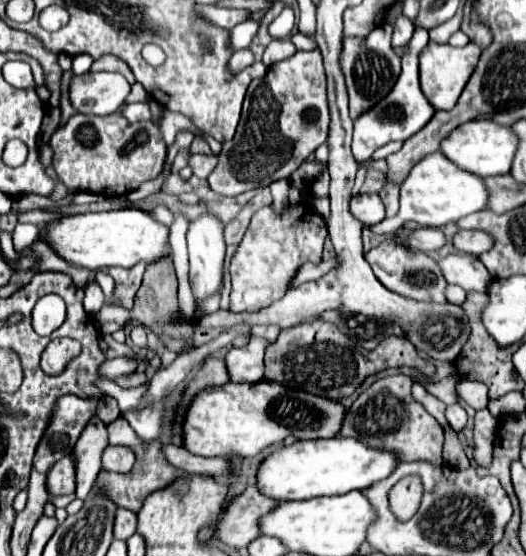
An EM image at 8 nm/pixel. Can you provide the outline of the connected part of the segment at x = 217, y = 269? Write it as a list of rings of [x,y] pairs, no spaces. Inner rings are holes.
[[[201,214],[197,220],[191,220],[189,224],[189,232],[187,232],[187,244],[189,244],[189,286],[193,290],[195,296],[195,312],[193,318],[187,318],[181,308],[179,314],[181,318],[185,318],[185,322],[189,324],[199,324],[199,320],[205,316],[199,310],[199,302],[207,300],[209,296],[217,294],[223,286],[223,260],[225,260],[225,240],[223,240],[223,226],[221,222],[213,216],[213,214]]]

